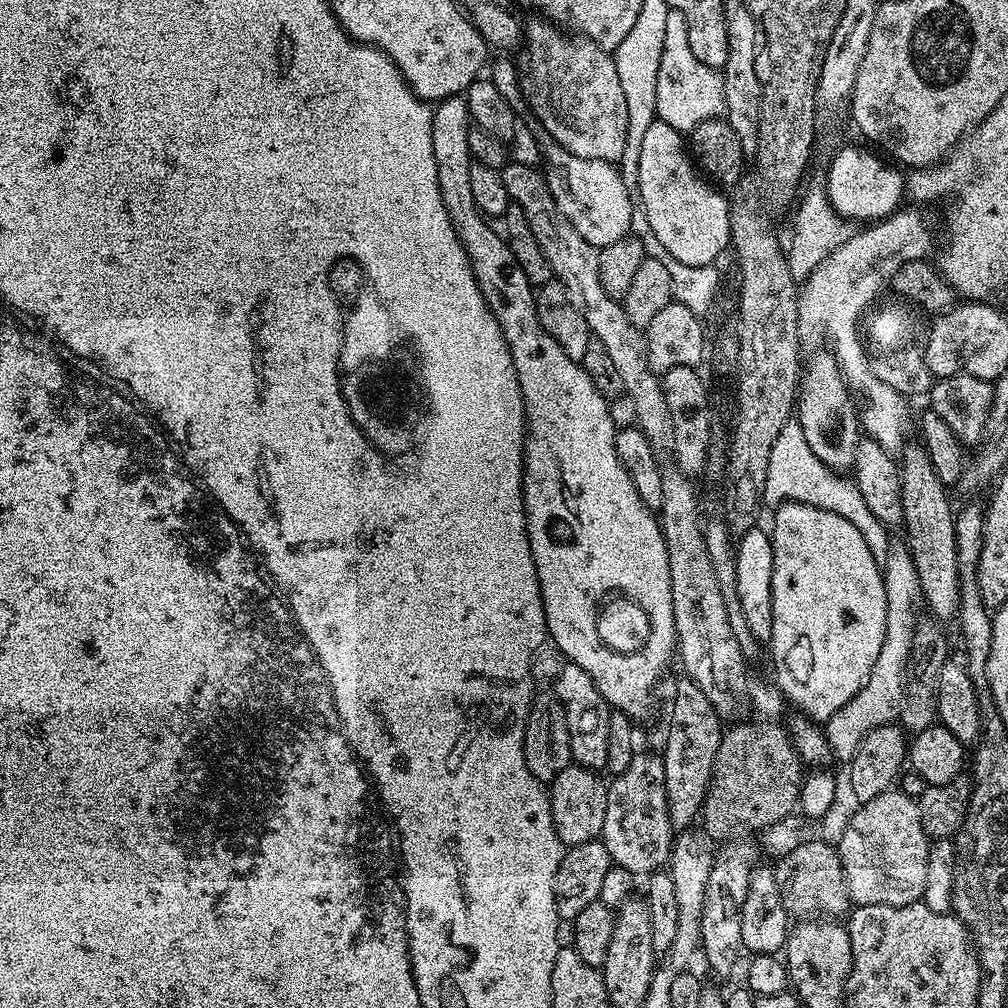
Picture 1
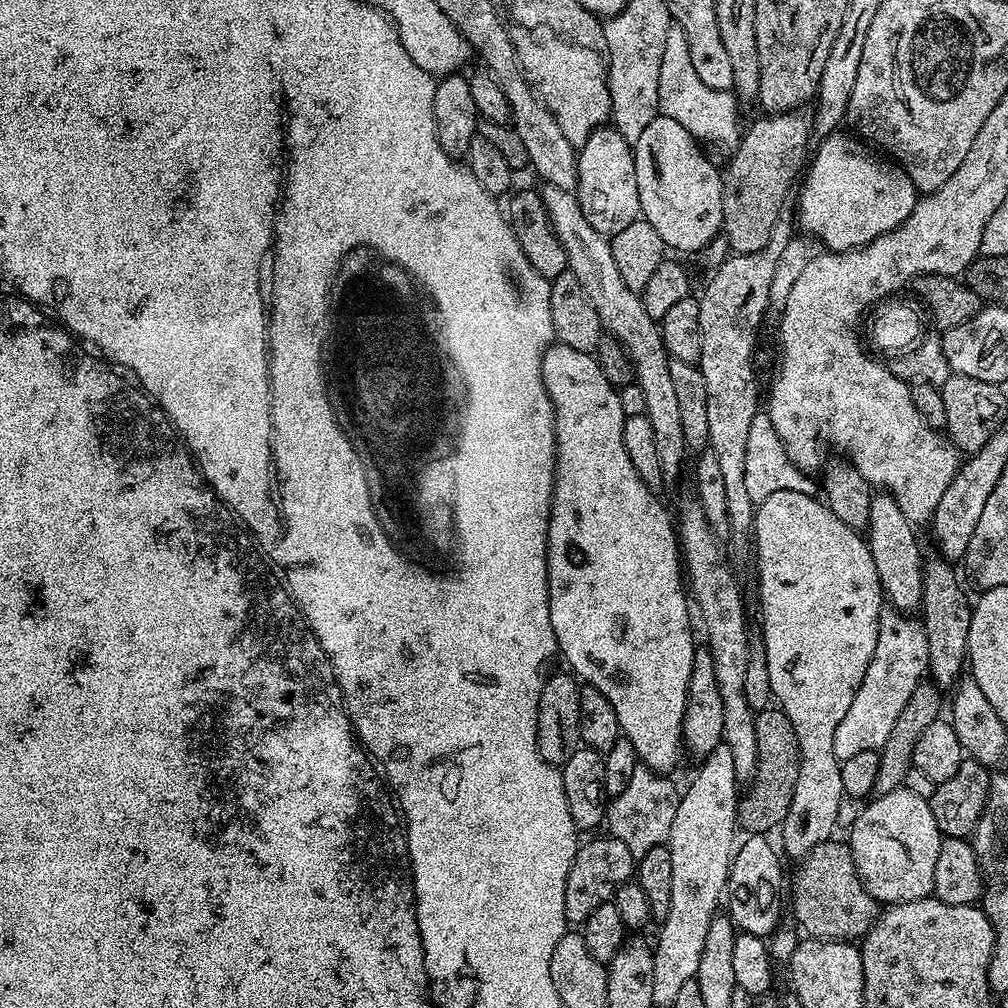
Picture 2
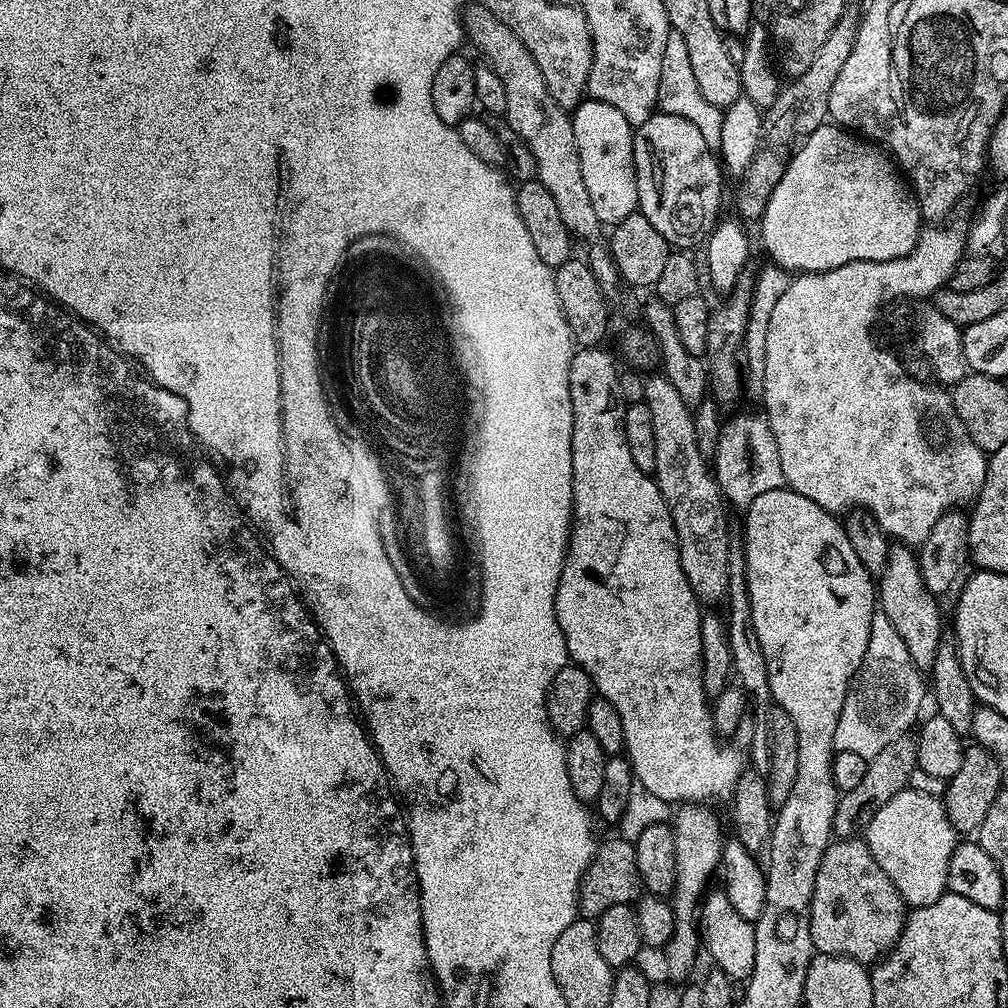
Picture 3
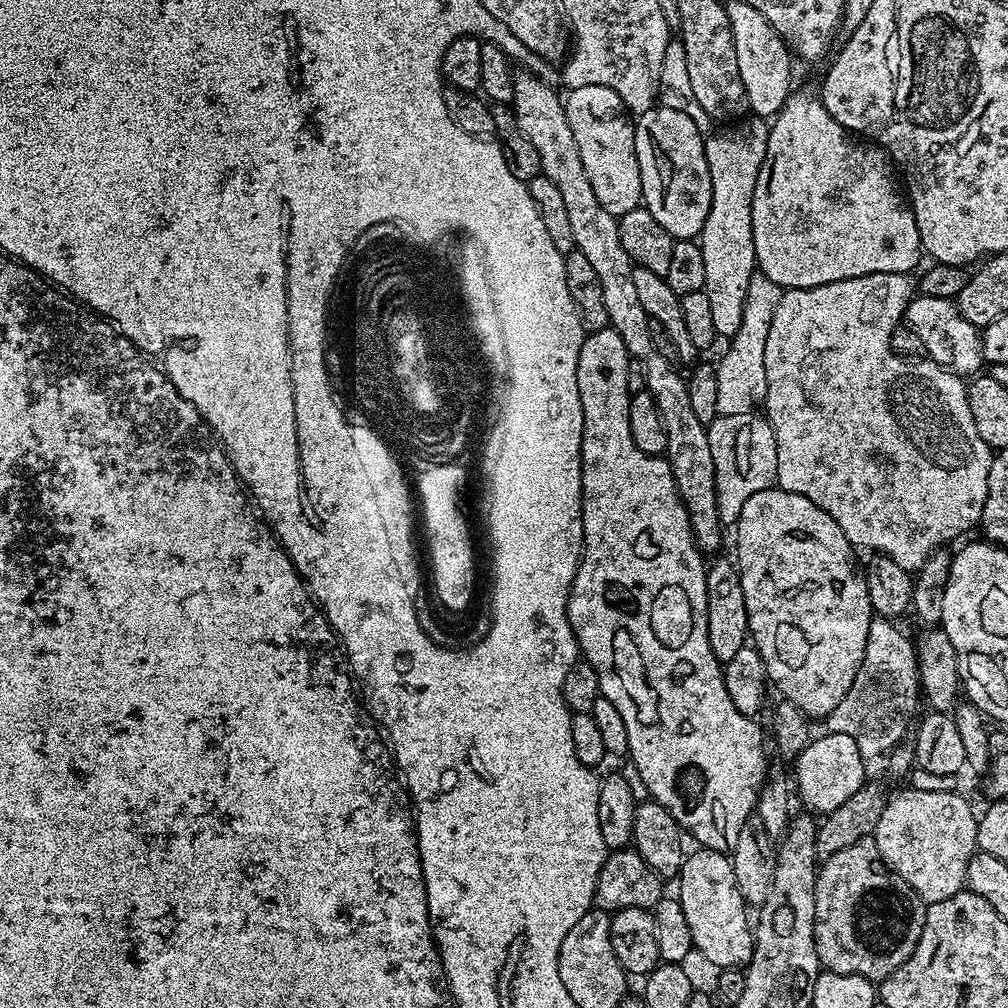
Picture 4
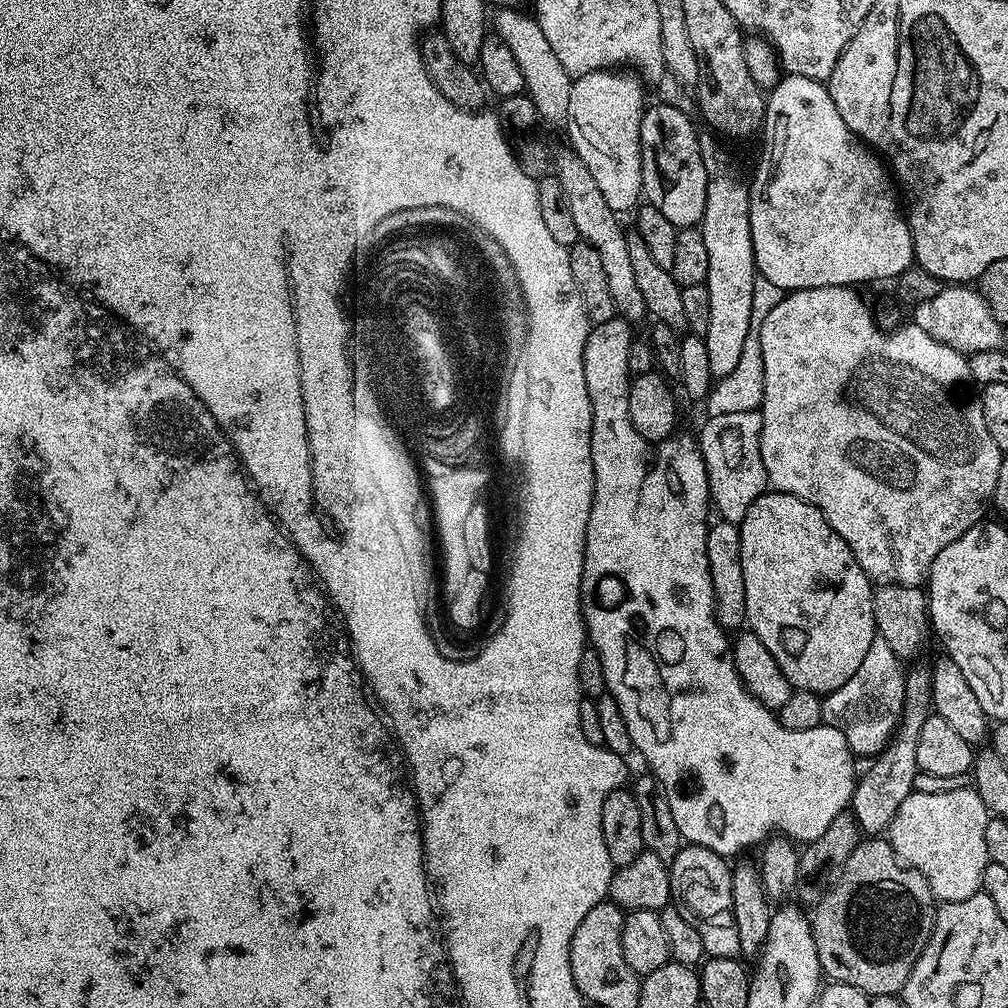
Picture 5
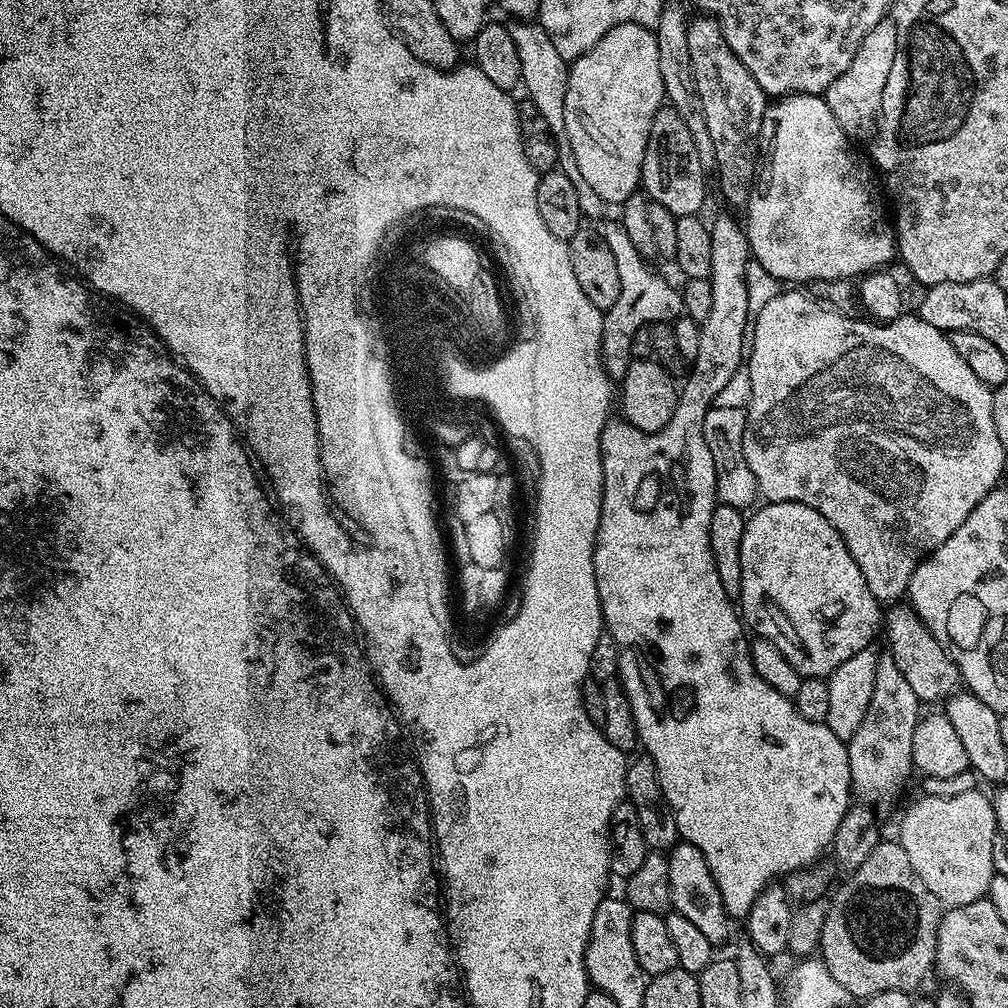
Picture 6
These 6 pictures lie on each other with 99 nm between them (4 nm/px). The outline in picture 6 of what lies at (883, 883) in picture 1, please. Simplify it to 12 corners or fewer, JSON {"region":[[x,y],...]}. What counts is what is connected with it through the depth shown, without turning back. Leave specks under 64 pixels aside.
{"region":[[921,795],[898,842],[941,905],[985,899],[991,799]]}

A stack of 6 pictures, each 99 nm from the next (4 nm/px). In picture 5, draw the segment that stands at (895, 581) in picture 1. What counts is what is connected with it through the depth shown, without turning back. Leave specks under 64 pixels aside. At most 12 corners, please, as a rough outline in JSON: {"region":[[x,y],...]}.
{"region":[[870,642],[854,678],[823,697],[853,757],[875,757],[904,707],[906,668]]}

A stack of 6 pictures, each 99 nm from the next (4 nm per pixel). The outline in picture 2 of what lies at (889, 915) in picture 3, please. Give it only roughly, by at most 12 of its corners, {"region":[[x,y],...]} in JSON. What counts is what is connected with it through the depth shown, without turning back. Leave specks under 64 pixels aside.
{"region":[[824,840],[792,880],[795,923],[817,940],[863,938],[878,901],[852,849]]}

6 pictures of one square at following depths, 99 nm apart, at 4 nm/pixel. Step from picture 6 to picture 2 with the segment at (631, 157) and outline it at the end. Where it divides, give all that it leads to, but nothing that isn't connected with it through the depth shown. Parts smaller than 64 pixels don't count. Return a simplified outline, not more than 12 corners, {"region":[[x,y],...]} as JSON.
{"region":[[615,127],[579,149],[574,191],[610,238],[641,219],[634,148]]}

